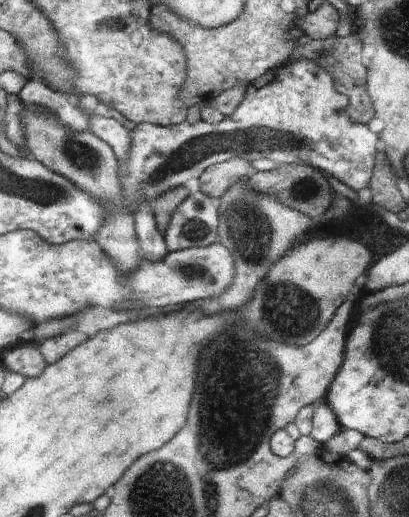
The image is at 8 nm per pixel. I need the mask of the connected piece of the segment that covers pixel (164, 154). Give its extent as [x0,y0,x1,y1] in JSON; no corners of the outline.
[119,59,378,212]

